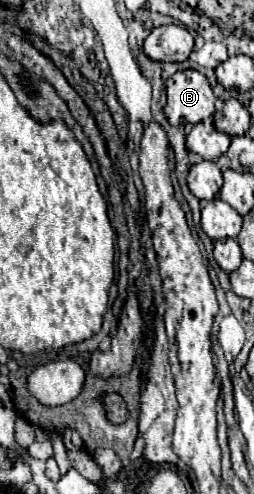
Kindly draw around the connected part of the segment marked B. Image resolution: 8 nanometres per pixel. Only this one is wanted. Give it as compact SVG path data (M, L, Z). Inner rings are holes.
M198 70L176 72L166 82L166 96L164 114L172 126L198 124L214 114L216 96L208 78Z

